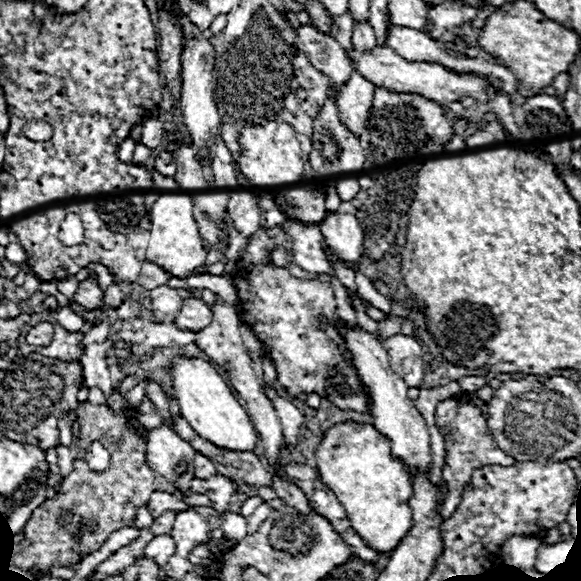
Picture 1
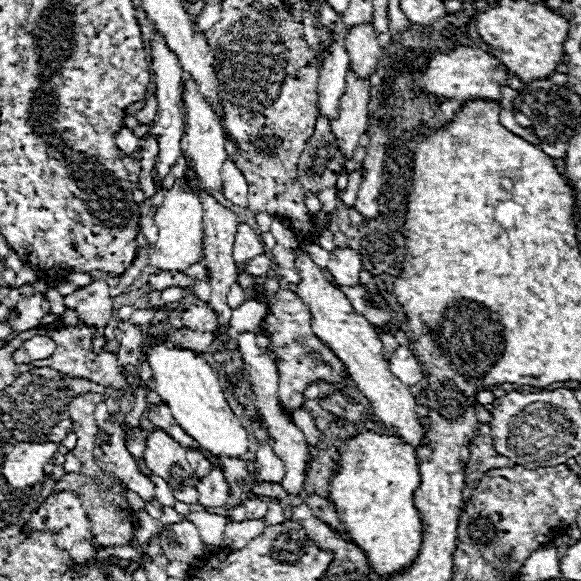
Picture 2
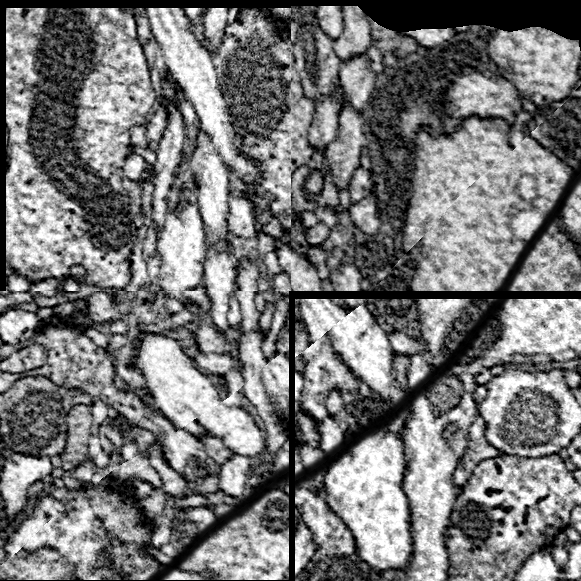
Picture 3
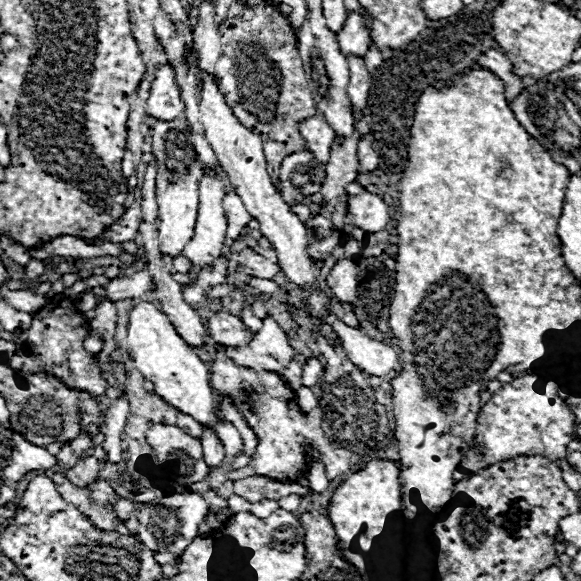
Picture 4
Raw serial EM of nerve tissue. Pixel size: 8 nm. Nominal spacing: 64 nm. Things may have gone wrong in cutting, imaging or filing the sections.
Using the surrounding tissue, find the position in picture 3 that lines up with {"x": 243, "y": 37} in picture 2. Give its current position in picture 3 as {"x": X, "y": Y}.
{"x": 247, "y": 61}

